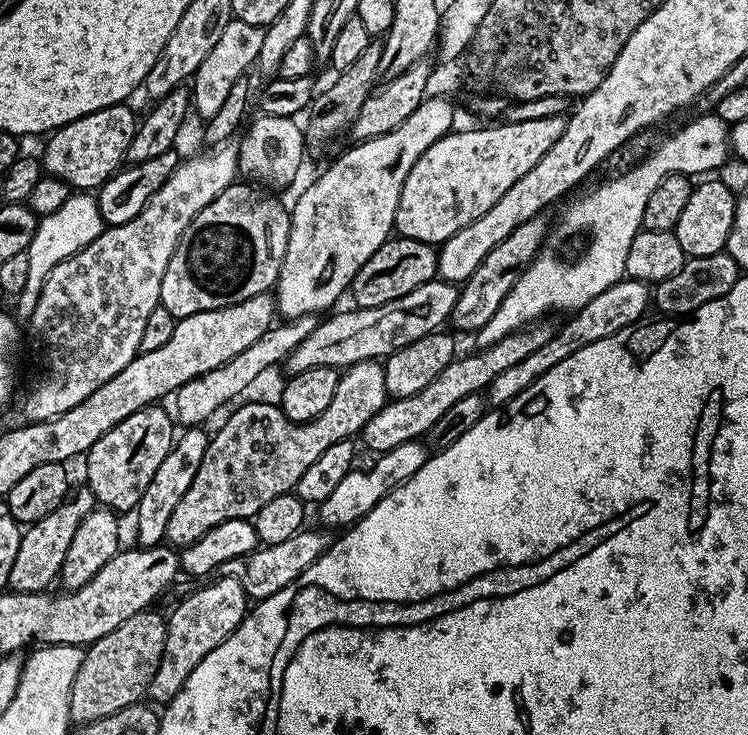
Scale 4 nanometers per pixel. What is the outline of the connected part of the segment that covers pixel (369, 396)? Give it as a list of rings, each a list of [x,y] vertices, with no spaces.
[[[363,360],[340,372],[338,390],[334,390],[330,406],[326,406],[326,410],[322,410],[322,414],[312,420],[300,424],[290,419],[283,408],[275,403],[244,404],[241,408],[234,409],[229,414],[228,421],[216,433],[211,433],[202,466],[198,466],[198,474],[194,474],[190,490],[182,494],[182,499],[166,526],[167,543],[172,546],[187,546],[198,542],[202,534],[214,530],[214,526],[222,522],[255,518],[258,510],[266,506],[266,502],[278,498],[278,494],[293,491],[298,478],[302,478],[302,474],[306,474],[306,470],[310,470],[310,466],[314,466],[314,462],[318,462],[318,458],[322,458],[322,454],[326,454],[326,450],[330,450],[334,442],[352,440],[355,432],[356,435],[363,433],[366,422],[370,422],[370,418],[374,418],[374,414],[378,414],[378,410],[382,410],[389,399],[383,363],[379,360]]]

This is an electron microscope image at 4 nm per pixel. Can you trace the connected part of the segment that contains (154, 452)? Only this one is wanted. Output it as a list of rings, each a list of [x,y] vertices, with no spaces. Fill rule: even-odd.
[[[147,404],[142,410],[130,414],[130,418],[102,434],[102,438],[98,438],[86,453],[83,461],[84,472],[88,475],[86,484],[96,496],[97,505],[110,508],[117,514],[131,513],[142,494],[146,494],[146,486],[150,486],[158,466],[162,466],[174,443],[173,413],[160,407],[164,406]]]

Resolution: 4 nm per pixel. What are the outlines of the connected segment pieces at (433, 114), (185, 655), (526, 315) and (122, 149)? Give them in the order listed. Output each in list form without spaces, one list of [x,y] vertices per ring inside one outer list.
[[[443,95],[432,99],[424,99],[398,126],[398,130],[390,130],[390,134],[382,134],[378,138],[370,138],[353,143],[300,197],[296,205],[291,205],[292,225],[288,235],[288,245],[284,255],[284,265],[280,267],[280,276],[276,279],[274,299],[279,315],[284,318],[294,316],[316,316],[324,314],[333,307],[332,303],[340,295],[349,291],[354,274],[393,235],[396,226],[396,211],[402,194],[402,186],[418,158],[436,140],[453,131],[452,104]]]
[[[222,576],[211,582],[204,582],[201,588],[196,588],[176,609],[167,613],[168,629],[166,642],[162,650],[162,662],[158,662],[158,670],[148,687],[147,699],[156,706],[166,706],[186,686],[186,678],[230,634],[244,621],[250,611],[250,598],[242,590],[242,586],[234,578]]]
[[[700,114],[696,116],[689,124],[684,124],[677,130],[673,136],[668,136],[660,145],[653,147],[643,158],[636,161],[631,168],[625,168],[613,180],[604,180],[597,186],[593,192],[584,192],[577,200],[569,199],[568,205],[564,208],[564,213],[560,216],[560,228],[568,236],[580,236],[585,232],[588,235],[588,245],[584,248],[584,253],[571,264],[568,260],[563,260],[560,256],[555,256],[549,250],[541,250],[528,269],[520,275],[520,280],[514,282],[510,294],[502,298],[502,306],[498,306],[498,311],[494,313],[494,318],[482,326],[482,330],[475,333],[474,340],[480,348],[490,346],[506,334],[517,332],[520,328],[526,328],[530,324],[543,321],[547,312],[564,312],[571,314],[577,308],[586,306],[590,298],[598,298],[602,290],[610,290],[619,280],[625,279],[626,276],[626,254],[630,251],[630,242],[642,230],[642,214],[646,210],[646,202],[650,194],[654,194],[654,186],[662,182],[672,172],[681,174],[693,174],[692,172],[704,172],[700,174],[712,174],[715,168],[723,166],[727,160],[730,160],[730,125],[722,122],[714,114]]]
[[[127,103],[106,106],[57,128],[47,137],[48,145],[42,155],[43,171],[64,180],[72,190],[99,189],[125,163],[128,147],[136,133],[138,116],[128,107]]]

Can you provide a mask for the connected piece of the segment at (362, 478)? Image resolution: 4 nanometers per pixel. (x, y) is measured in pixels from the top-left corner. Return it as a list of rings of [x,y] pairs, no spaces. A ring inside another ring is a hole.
[[[411,440],[402,446],[394,446],[394,450],[379,453],[373,459],[376,461],[365,472],[359,472],[359,470],[348,472],[346,478],[342,478],[342,482],[338,482],[337,488],[331,492],[330,498],[326,498],[319,504],[320,520],[324,523],[321,525],[344,524],[343,526],[351,526],[355,524],[371,508],[378,506],[378,502],[382,502],[382,498],[386,498],[401,484],[414,478],[414,474],[418,474],[418,470],[422,470],[429,455],[429,449],[420,440]]]

